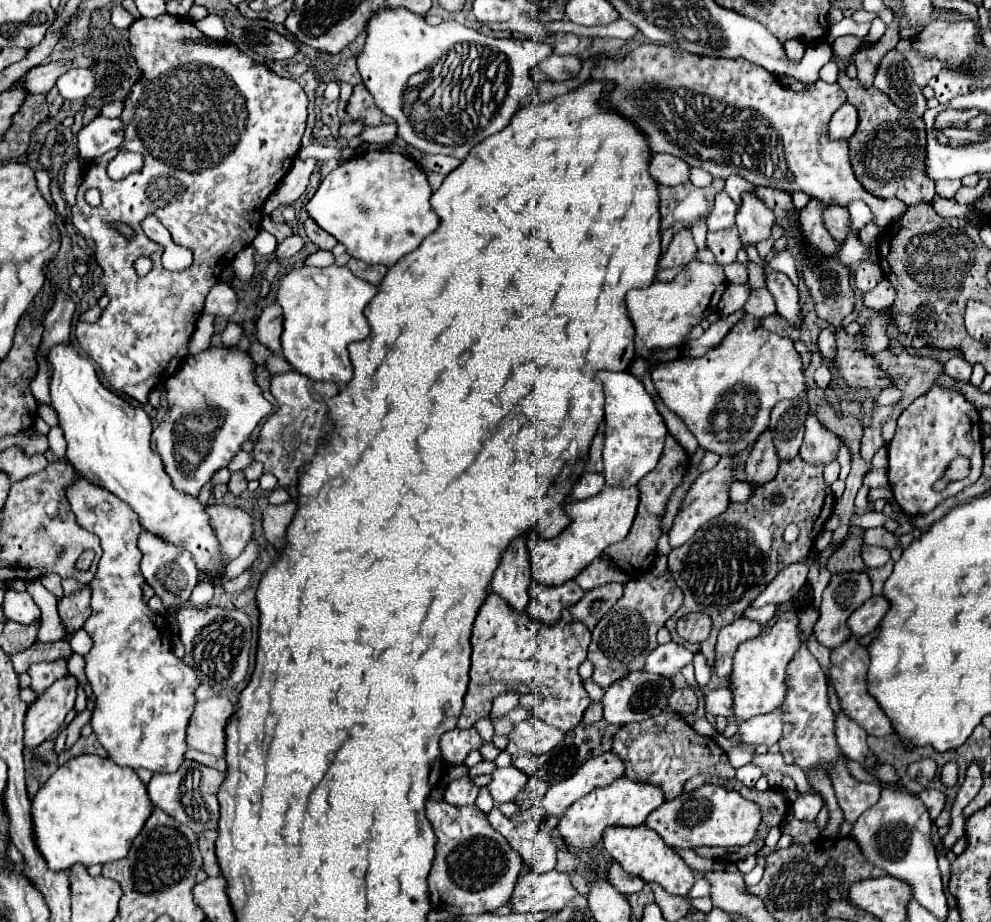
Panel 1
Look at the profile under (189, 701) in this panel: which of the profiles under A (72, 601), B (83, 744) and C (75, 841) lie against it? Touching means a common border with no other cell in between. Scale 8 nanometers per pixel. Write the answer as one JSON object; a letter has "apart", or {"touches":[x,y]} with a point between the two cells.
{"A":{"touches":[89,605]},"B":{"touches":[100,743]},"C":{"touches":[119,764]}}

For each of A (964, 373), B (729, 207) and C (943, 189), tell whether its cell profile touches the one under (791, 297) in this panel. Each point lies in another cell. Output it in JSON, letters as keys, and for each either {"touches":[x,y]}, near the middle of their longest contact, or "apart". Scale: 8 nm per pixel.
{"A":"apart","B":"apart","C":"apart"}

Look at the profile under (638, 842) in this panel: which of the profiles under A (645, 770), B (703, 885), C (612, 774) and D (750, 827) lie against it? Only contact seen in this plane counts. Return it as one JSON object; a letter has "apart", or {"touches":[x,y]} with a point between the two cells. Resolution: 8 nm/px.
{"A":"apart","B":{"touches":[692,885]},"C":"apart","D":{"touches":[659,834]}}

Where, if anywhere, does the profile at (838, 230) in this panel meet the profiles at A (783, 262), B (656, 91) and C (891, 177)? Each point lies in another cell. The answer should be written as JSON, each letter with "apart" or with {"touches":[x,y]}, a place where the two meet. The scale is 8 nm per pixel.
{"A":"apart","B":{"touches":[838,204]},"C":"apart"}

